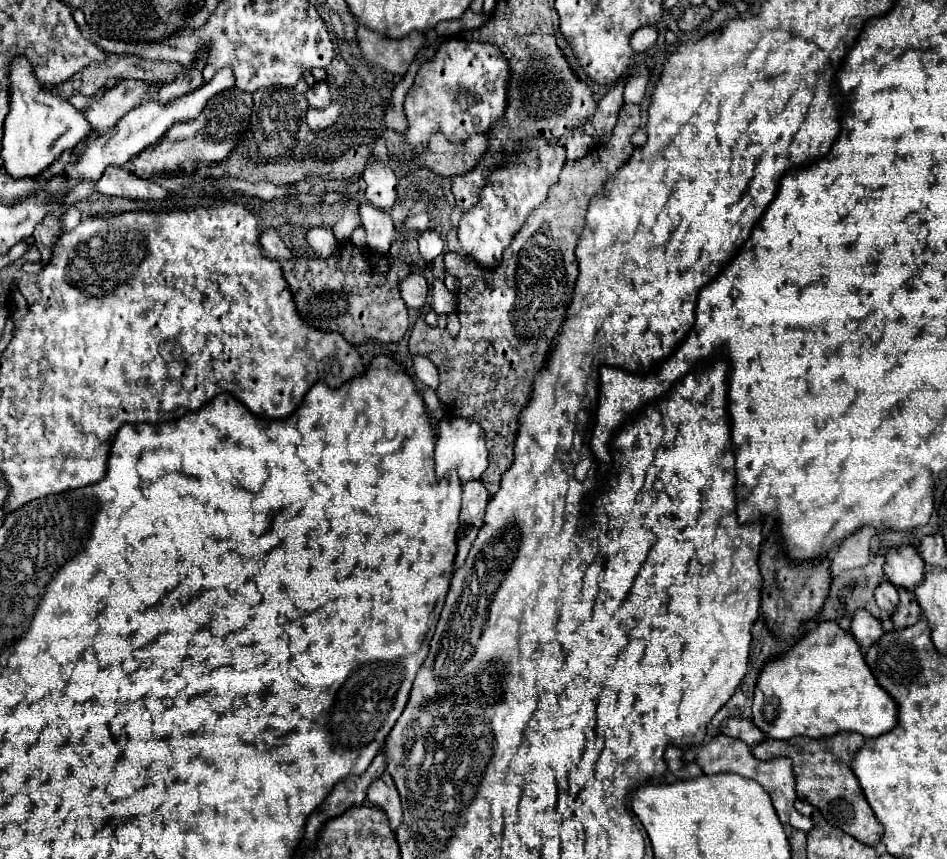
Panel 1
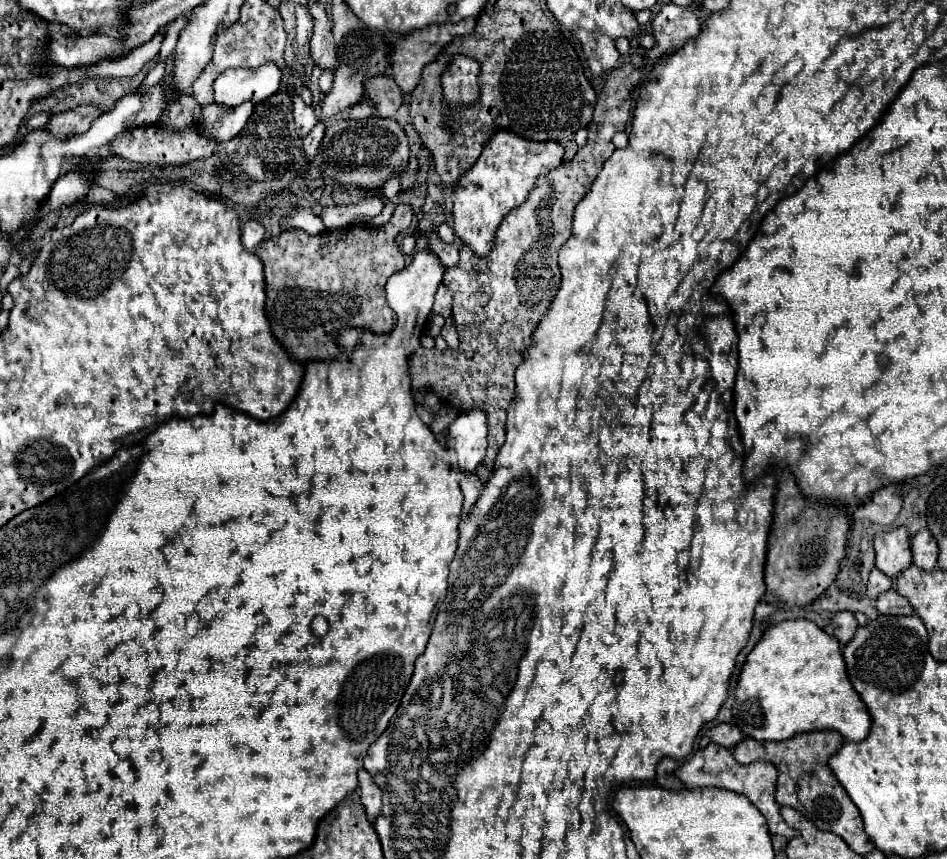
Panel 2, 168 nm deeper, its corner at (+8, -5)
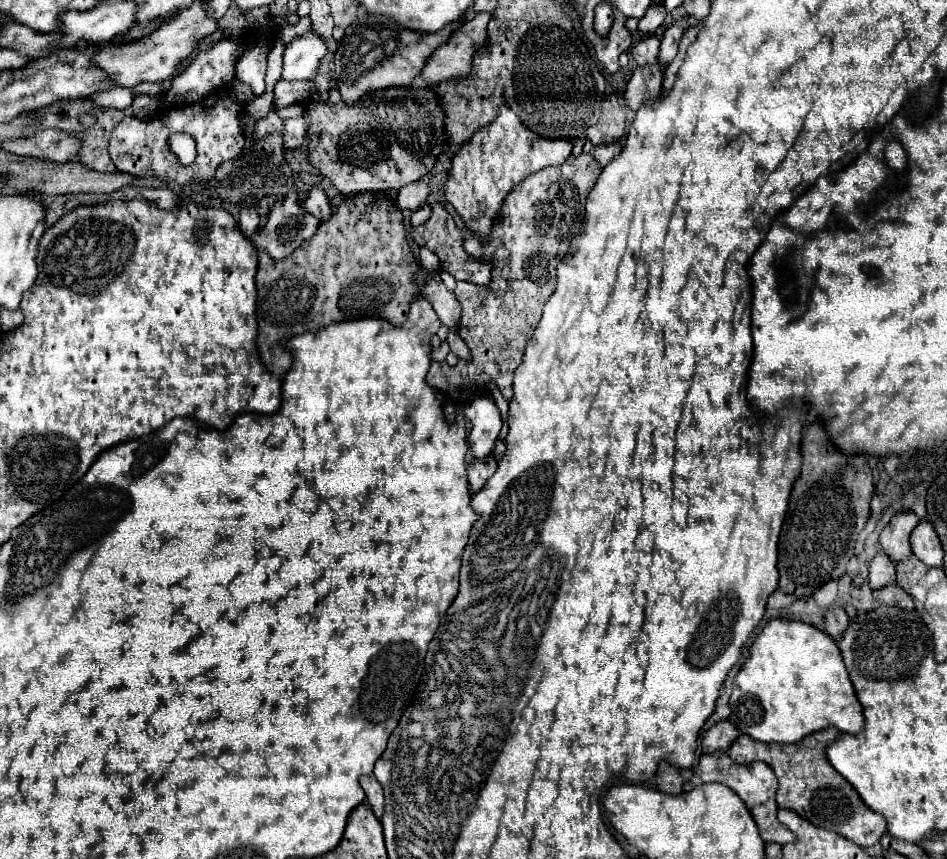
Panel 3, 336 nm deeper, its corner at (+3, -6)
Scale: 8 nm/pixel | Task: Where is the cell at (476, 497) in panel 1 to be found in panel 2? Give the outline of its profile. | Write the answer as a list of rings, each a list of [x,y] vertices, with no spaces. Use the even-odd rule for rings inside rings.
[[[462,473],[460,487],[464,493],[464,513],[468,513],[482,493],[482,481],[478,479],[476,473]]]

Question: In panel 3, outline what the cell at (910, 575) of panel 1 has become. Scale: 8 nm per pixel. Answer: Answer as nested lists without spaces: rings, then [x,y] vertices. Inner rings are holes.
[[[901,512],[883,528],[879,544],[893,562],[901,562],[913,554],[909,536],[917,524],[919,518],[913,512]]]

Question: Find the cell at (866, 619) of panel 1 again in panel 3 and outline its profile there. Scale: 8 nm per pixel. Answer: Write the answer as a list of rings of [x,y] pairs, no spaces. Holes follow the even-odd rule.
[[[833,608],[833,610],[825,612],[825,632],[829,636],[833,636],[835,640],[841,638],[841,634],[847,630],[849,622],[851,620],[843,608]]]

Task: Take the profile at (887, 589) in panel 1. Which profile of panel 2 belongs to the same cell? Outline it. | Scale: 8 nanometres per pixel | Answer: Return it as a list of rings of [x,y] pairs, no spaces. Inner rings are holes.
[[[872,569],[872,571],[870,571],[870,575],[868,575],[868,599],[876,601],[876,597],[878,597],[880,593],[884,593],[884,591],[888,591],[888,589],[892,589],[892,587],[894,587],[894,579],[892,579],[892,577],[884,575],[884,573],[878,571],[878,569]]]

